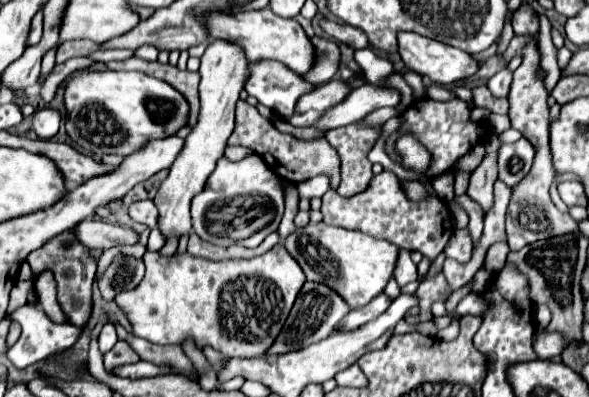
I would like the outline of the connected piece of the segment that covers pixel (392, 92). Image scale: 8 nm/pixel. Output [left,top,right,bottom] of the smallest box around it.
[315,82,401,130]

